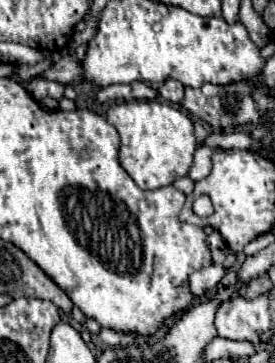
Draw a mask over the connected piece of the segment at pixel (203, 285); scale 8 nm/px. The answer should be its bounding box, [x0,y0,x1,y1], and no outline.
[189,265,225,297]

